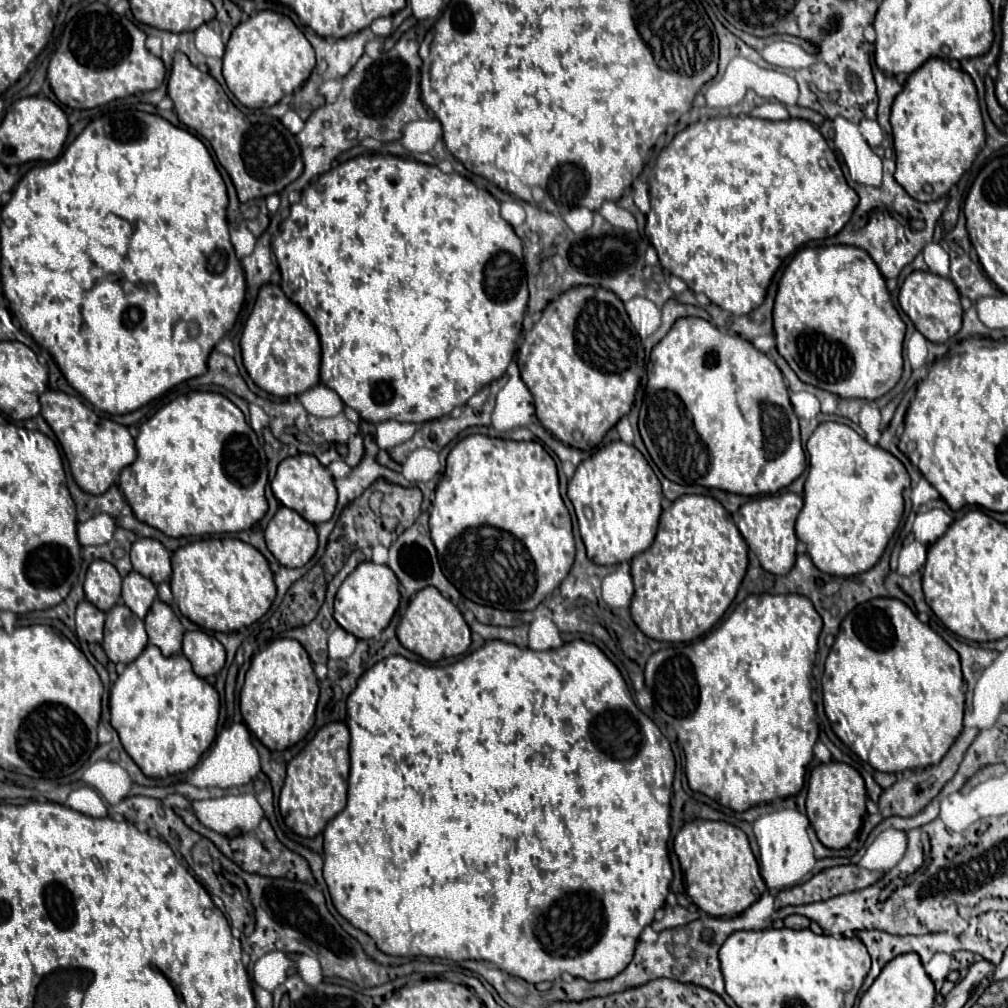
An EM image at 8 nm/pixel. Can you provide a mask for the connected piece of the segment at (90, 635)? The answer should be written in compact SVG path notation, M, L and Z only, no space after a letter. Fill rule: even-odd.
M80 601L76 607L76 629L80 635L86 637L90 643L102 643L102 625L104 625L104 613L96 609L88 601Z

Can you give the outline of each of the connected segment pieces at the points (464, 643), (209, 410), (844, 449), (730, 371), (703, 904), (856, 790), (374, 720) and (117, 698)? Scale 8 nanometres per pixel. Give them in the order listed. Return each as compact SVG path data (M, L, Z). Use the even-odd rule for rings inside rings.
M424 587L424 591L414 595L396 629L396 635L408 651L418 653L426 661L456 657L470 647L470 627L462 619L462 613L452 605L452 601L444 599L436 587Z
M192 391L164 405L150 417L136 437L138 457L120 473L120 489L134 515L168 537L216 535L250 529L268 511L264 489L268 483L266 455L244 413L224 395Z
M836 421L820 423L806 443L810 455L804 483L804 507L796 519L796 535L806 545L812 563L836 577L872 569L882 557L904 511L904 487L910 487L906 467L886 449L870 445L852 427Z
M682 317L678 319L672 329L666 333L666 337L652 349L650 359L654 359L650 371L648 371L648 385L646 385L646 395L644 395L644 407L640 407L640 419L638 419L638 429L644 439L644 445L652 457L652 461L660 467L666 479L686 485L702 485L702 487L716 487L728 493L738 493L738 495L770 495L778 493L782 487L788 487L796 477L802 475L806 469L806 455L800 443L800 429L798 429L798 417L792 409L790 397L788 397L788 387L784 383L784 377L776 363L766 357L762 351L758 351L750 341L738 337L738 335L728 335L718 331L716 325L702 317Z
M694 819L678 831L674 851L686 875L688 897L696 907L712 917L734 917L746 911L766 891L758 861L752 855L748 837L740 827L726 821Z
M830 761L826 765L818 765L810 773L808 781L808 797L806 797L806 811L812 827L816 829L818 839L830 849L844 849L856 837L862 819L866 815L866 787L862 775L838 761Z
M576 639L576 641L570 641L562 647L558 647L558 649L532 651L528 647L520 649L518 645L504 643L504 641L486 641L474 653L470 653L446 667L424 665L424 663L410 661L400 655L386 657L386 659L378 661L374 667L370 667L360 677L360 683L348 697L346 723L348 723L348 729L352 735L348 803L324 829L324 879L326 879L328 891L332 895L332 903L338 909L338 913L342 917L346 917L354 927L368 933L376 941L380 951L384 951L388 955L406 955L406 957L424 955L424 957L438 957L438 959L452 959L452 961L484 959L484 961L496 963L498 969L502 969L514 977L520 977L528 983L554 981L562 973L570 973L572 977L582 977L586 981L600 981L600 979L612 979L620 971L626 969L626 965L632 961L634 947L636 947L636 941L638 941L642 929L654 921L654 913L660 907L664 907L666 895L670 891L672 865L670 865L670 857L668 857L668 837L670 837L670 797L672 797L672 779L674 779L674 753L670 749L668 739L660 733L658 725L650 717L646 717L632 701L632 695L630 695L620 671L616 669L616 665L594 643Z
M146 645L146 649L126 665L124 673L118 675L110 689L110 713L112 727L118 731L126 753L134 759L146 777L168 777L192 769L200 755L212 745L216 737L216 723L220 711L218 691L202 677L192 671L192 665L184 655L164 657L156 645Z

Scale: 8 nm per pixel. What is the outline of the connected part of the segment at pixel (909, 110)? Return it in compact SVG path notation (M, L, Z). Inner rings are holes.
M932 57L922 67L918 67L908 81L904 83L900 95L896 95L892 103L890 125L894 133L894 151L896 151L896 181L912 195L916 201L936 201L950 191L950 187L970 169L974 157L986 143L978 93L972 77L954 69L946 59Z

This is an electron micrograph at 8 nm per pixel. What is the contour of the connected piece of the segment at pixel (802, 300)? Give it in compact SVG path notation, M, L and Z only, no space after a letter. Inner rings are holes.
M804 247L778 283L774 303L778 353L802 381L840 397L878 399L900 381L904 331L906 325L894 309L878 265L860 247Z

